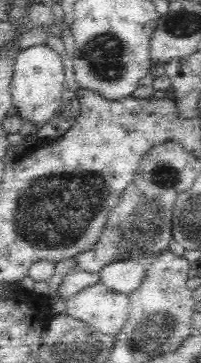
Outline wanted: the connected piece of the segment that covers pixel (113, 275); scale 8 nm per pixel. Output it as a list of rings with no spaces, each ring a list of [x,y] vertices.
[[[127,260],[105,266],[100,273],[102,284],[112,292],[131,295],[143,285],[146,276],[146,262]]]

